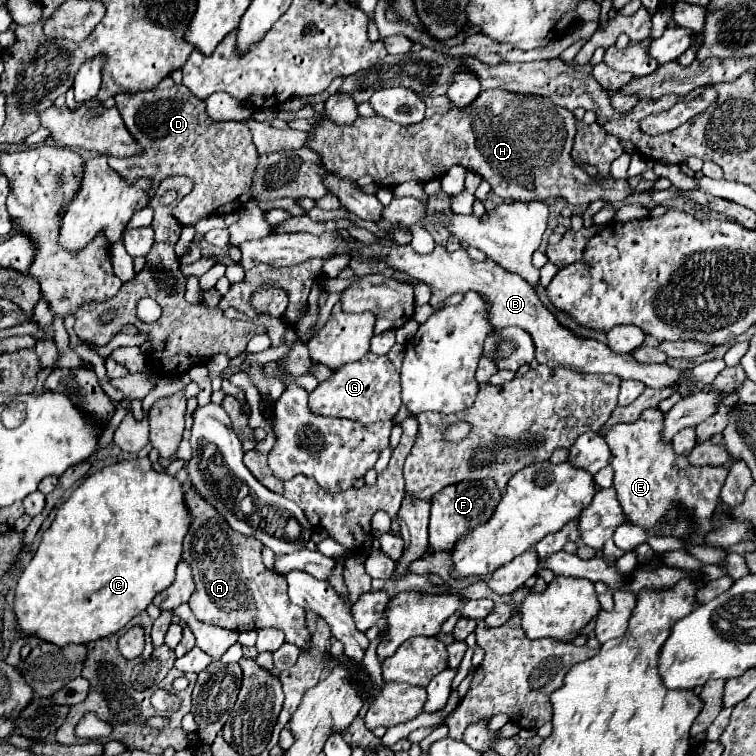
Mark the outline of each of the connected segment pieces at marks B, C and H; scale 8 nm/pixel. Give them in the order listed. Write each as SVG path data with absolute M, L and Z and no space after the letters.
M382 239L376 245L362 245L356 243L348 253L352 255L354 251L362 251L364 257L378 257L386 259L390 267L398 271L406 271L408 277L414 277L418 281L424 281L432 287L432 299L430 305L436 309L444 303L444 299L452 293L466 293L466 291L478 291L490 301L490 323L500 329L506 325L518 325L526 329L536 345L536 361L544 363L548 367L564 367L580 373L612 373L618 375L620 379L638 379L646 387L652 389L662 389L670 385L680 385L682 379L686 377L684 371L676 371L666 363L638 363L632 355L618 355L614 353L608 345L596 339L584 339L576 335L572 329L560 325L554 317L554 313L548 311L546 305L540 303L534 287L524 283L520 275L504 271L500 265L492 261L472 261L464 249L458 249L456 253L448 253L444 247L436 245L434 253L430 255L418 255L410 245L396 245L390 239Z
M130 459L130 461L118 461L114 465L108 465L96 473L92 473L90 477L84 479L84 483L80 483L74 493L70 495L70 499L56 511L58 515L54 517L52 525L46 529L46 533L42 535L42 543L36 551L36 555L32 557L32 561L28 563L28 567L24 569L24 573L18 579L16 585L16 597L14 597L14 611L16 611L16 619L18 619L18 629L26 635L36 635L38 639L50 641L54 645L68 645L68 643L86 643L86 641L94 641L112 633L118 633L120 629L126 627L126 623L136 617L140 611L144 611L156 593L160 593L162 589L166 589L168 585L172 585L174 581L174 571L176 565L180 563L182 557L182 541L184 535L188 531L188 527L192 525L192 513L188 511L188 507L184 507L184 491L182 491L182 483L168 475L168 473L156 473L152 469L150 459Z
M490 89L482 91L478 99L466 107L464 111L446 111L442 115L428 117L416 125L398 125L392 123L384 117L372 117L364 119L358 117L354 125L344 125L338 127L330 119L324 119L322 125L314 131L310 131L308 147L312 147L316 153L320 153L324 167L348 181L358 181L362 175L370 175L374 183L378 185L388 185L396 187L404 181L430 181L430 179L440 179L444 173L460 163L462 167L480 173L492 187L492 191L502 197L502 199L512 199L512 201L544 201L548 197L564 197L570 205L578 209L586 209L594 201L606 201L608 205L622 205L628 201L628 197L638 197L644 195L634 191L626 179L590 179L582 169L574 165L574 159L570 155L572 151L572 141L576 135L576 119L572 111L554 105L546 97L536 97L536 95L518 95L518 93L508 93L502 89Z

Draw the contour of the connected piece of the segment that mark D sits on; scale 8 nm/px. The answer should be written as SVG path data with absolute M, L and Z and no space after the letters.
M170 77L152 91L120 93L114 99L130 135L140 143L142 153L126 157L124 163L112 157L112 169L130 183L140 177L154 179L150 197L164 177L190 175L194 188L172 212L182 225L238 211L252 199L252 175L260 157L246 121L218 121L212 125L204 111L204 101L196 99L184 85L176 85Z

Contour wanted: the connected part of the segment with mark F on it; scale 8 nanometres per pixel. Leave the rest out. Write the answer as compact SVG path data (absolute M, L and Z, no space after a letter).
M482 479L482 481L464 481L452 487L446 487L444 491L436 493L430 499L430 549L432 551L452 551L456 547L456 541L460 535L466 535L468 531L476 529L480 523L486 523L492 517L492 511L500 503L500 491L496 489L494 481Z

